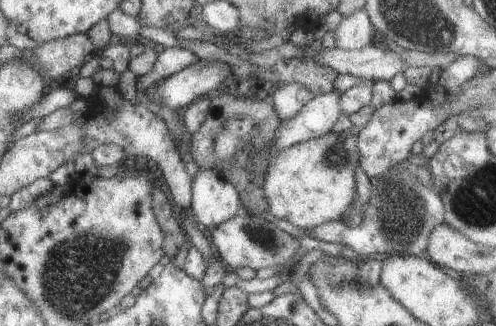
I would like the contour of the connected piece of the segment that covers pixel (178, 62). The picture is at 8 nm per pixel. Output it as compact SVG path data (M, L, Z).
M165 47L158 50L155 63L151 66L151 70L146 74L137 77L135 79L135 88L143 91L159 82L161 79L166 79L173 73L185 68L187 65L191 65L197 60L197 56L193 53L187 52L186 49L180 49L177 47Z

